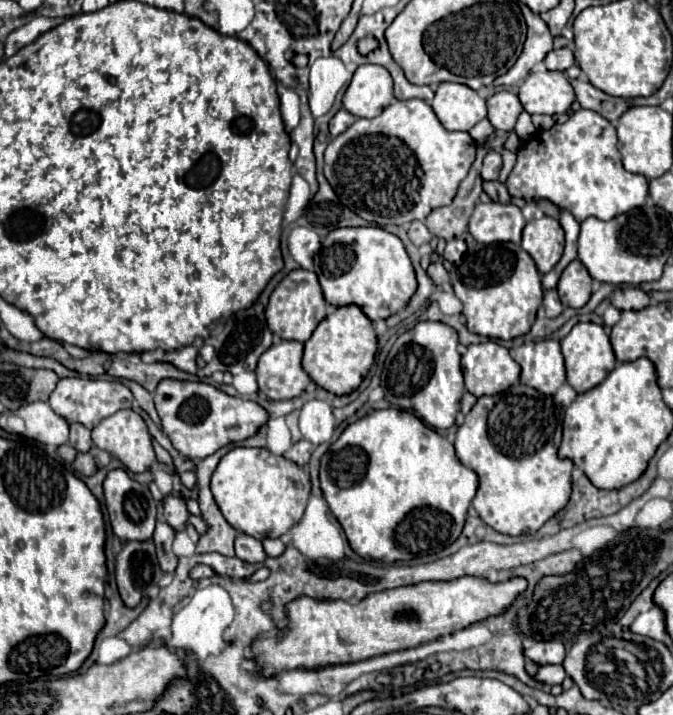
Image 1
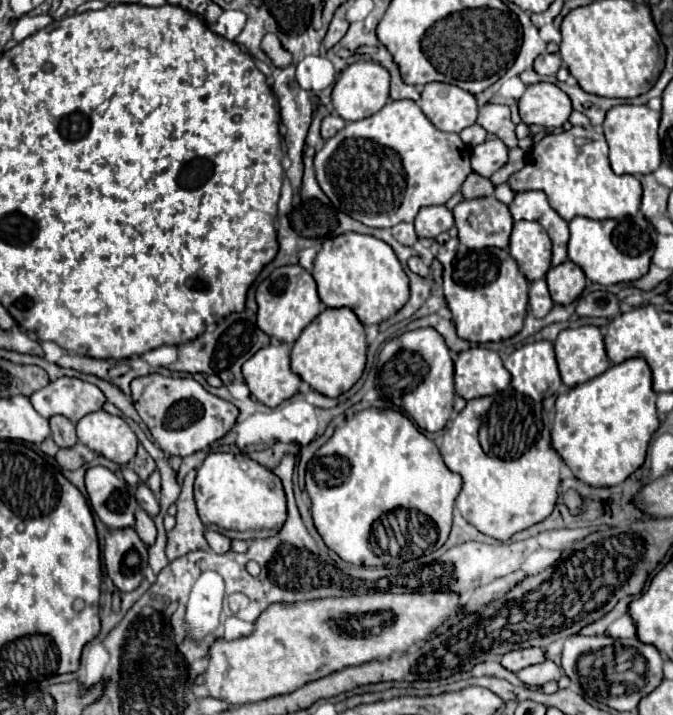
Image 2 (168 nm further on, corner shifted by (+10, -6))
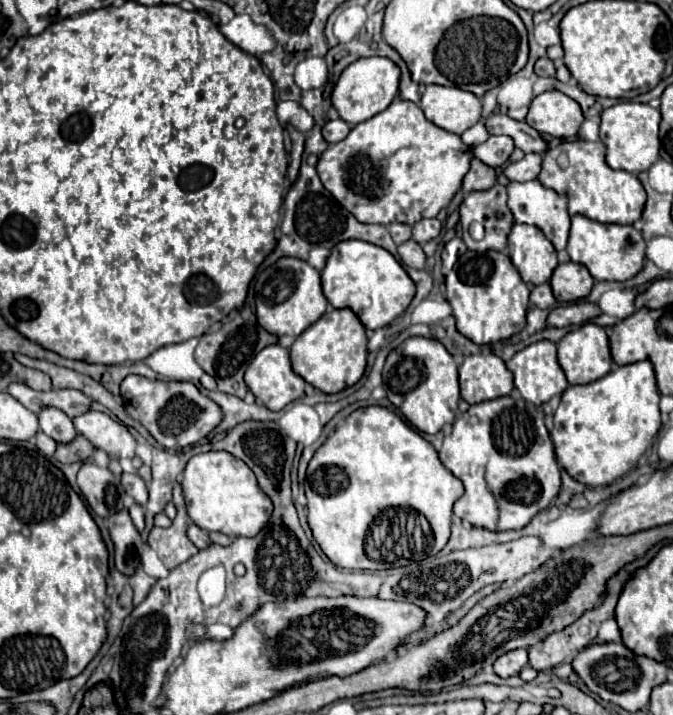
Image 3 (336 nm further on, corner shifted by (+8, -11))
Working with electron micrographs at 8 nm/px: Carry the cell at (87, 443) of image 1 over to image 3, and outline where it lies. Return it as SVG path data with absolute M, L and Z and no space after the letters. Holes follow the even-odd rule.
M45 407L39 413L39 427L43 433L53 437L61 445L71 443L77 437L73 421L63 411L59 411L55 407Z

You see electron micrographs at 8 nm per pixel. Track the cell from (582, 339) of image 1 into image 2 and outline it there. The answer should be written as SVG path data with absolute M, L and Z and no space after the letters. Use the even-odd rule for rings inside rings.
M597 326L561 330L555 340L561 380L571 388L583 384L609 368L603 336Z

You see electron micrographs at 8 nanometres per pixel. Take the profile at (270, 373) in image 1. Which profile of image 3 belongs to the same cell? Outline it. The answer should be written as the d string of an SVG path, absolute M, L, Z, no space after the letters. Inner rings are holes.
M281 345L265 347L257 353L257 357L251 361L251 365L245 371L245 383L251 389L251 393L257 397L259 403L263 403L271 411L281 411L291 401L297 401L303 397L305 381L293 373L291 361L289 361L289 349Z

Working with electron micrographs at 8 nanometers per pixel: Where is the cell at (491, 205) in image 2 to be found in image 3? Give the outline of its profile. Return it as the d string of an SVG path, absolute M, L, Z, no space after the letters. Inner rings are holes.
M495 185L487 191L467 195L459 207L459 223L463 227L463 241L471 251L505 251L507 235L513 227L513 215L507 207L507 187ZM471 221L483 223L483 241L473 241L469 237L467 227Z

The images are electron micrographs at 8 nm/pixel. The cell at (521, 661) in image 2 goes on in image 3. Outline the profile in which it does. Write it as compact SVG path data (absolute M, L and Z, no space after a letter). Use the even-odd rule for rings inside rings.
M515 649L515 651L509 651L507 655L501 655L501 657L495 661L493 669L495 669L495 673L497 673L499 677L507 679L507 677L511 677L511 675L519 675L519 671L527 665L527 661L529 661L527 649Z

